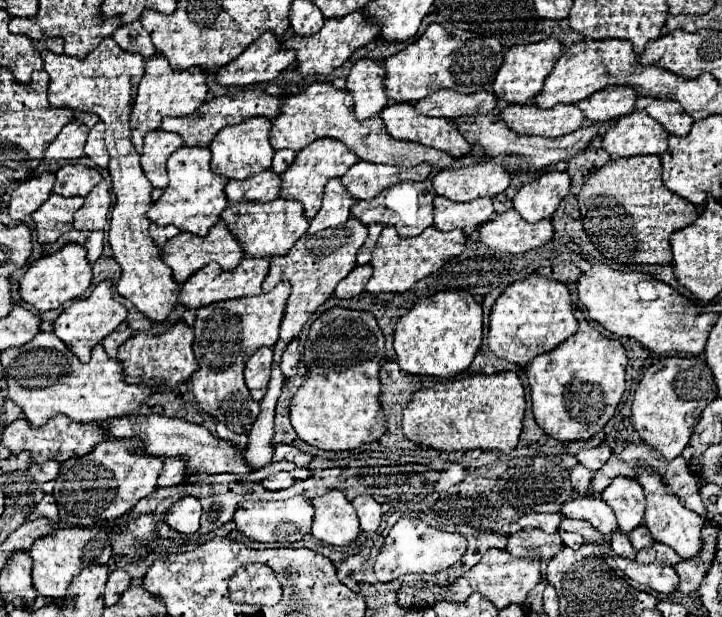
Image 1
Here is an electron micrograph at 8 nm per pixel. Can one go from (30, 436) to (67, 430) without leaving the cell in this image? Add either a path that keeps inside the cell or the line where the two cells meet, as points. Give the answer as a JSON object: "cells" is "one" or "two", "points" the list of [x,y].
{"cells":"one","points":[[46,443],[60,440]]}

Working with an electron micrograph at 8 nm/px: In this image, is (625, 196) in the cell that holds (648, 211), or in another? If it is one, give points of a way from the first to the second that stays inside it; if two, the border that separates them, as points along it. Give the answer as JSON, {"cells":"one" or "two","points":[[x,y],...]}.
{"cells":"one","points":[[632,210]]}

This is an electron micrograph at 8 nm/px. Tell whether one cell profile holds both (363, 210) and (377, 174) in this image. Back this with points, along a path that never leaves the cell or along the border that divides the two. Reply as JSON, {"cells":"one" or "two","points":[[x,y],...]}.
{"cells":"two","points":[[356,200],[371,200],[380,195],[381,191],[397,186],[397,183],[421,182],[428,179],[430,174],[434,174]]}

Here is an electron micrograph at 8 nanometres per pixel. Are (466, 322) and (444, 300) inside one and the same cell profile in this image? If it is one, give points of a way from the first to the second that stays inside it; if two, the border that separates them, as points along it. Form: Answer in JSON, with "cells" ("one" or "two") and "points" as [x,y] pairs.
{"cells":"one","points":[[455,309]]}

